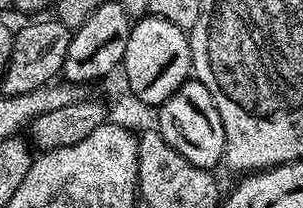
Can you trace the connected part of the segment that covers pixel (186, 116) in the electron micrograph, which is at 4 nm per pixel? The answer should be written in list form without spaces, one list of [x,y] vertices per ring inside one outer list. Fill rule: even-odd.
[[[189,77],[188,81],[168,97],[158,108],[160,123],[158,129],[161,136],[174,148],[174,152],[179,152],[181,156],[186,156],[190,164],[194,164],[203,170],[215,171],[216,165],[219,167],[224,160],[224,145],[226,136],[222,128],[222,116],[218,116],[218,108],[214,104],[214,96],[195,78]]]

